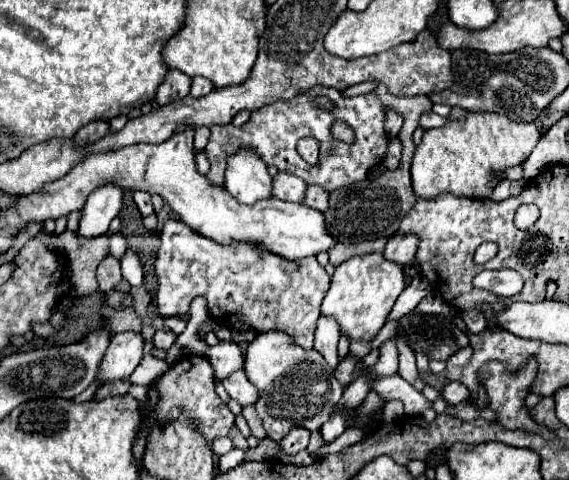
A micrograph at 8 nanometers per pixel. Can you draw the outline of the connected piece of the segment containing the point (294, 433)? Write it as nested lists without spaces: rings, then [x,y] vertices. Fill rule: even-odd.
[[[292,429],[282,441],[280,447],[286,455],[296,455],[308,447],[308,431],[306,429]]]

